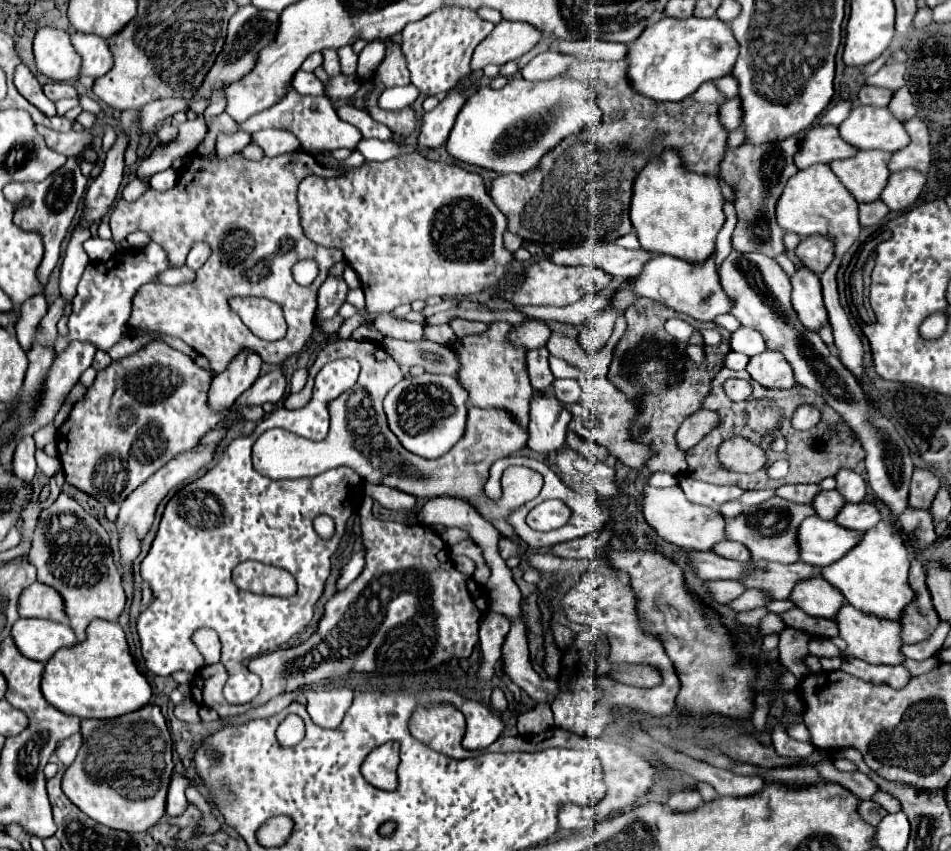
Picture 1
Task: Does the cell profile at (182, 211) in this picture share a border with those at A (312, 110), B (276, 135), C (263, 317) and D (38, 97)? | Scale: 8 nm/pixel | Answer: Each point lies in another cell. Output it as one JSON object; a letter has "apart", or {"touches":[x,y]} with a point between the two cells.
{"A":{"touches":[307,152]},"B":{"touches":[282,154]},"C":{"touches":[246,324]},"D":"apart"}

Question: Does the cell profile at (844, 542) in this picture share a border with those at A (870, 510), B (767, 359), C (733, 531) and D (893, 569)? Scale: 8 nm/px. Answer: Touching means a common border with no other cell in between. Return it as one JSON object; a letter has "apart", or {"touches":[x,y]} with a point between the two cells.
{"A":{"touches":[846,527]},"B":"apart","C":{"touches":[797,534]},"D":{"touches":[845,554]}}

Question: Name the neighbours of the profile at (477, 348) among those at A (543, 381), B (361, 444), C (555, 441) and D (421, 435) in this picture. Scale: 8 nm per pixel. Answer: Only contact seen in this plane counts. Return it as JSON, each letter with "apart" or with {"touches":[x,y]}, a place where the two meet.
{"A":{"touches":[528,371]},"B":{"touches":[502,408]},"C":{"touches":[528,410]},"D":{"touches":[464,388]}}

